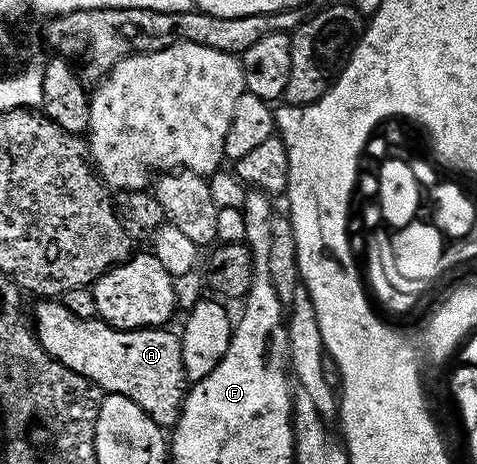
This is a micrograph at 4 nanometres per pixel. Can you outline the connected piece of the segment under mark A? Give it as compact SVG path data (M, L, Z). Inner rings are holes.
M40 300L37 303L36 318L34 314L36 338L51 358L58 360L66 368L86 376L95 386L100 387L101 391L120 394L124 398L134 400L162 428L175 427L180 421L180 411L184 405L186 387L190 379L184 371L180 338L172 335L171 329L116 330L103 320L91 322L88 318L76 318L70 307L63 306L63 301Z

